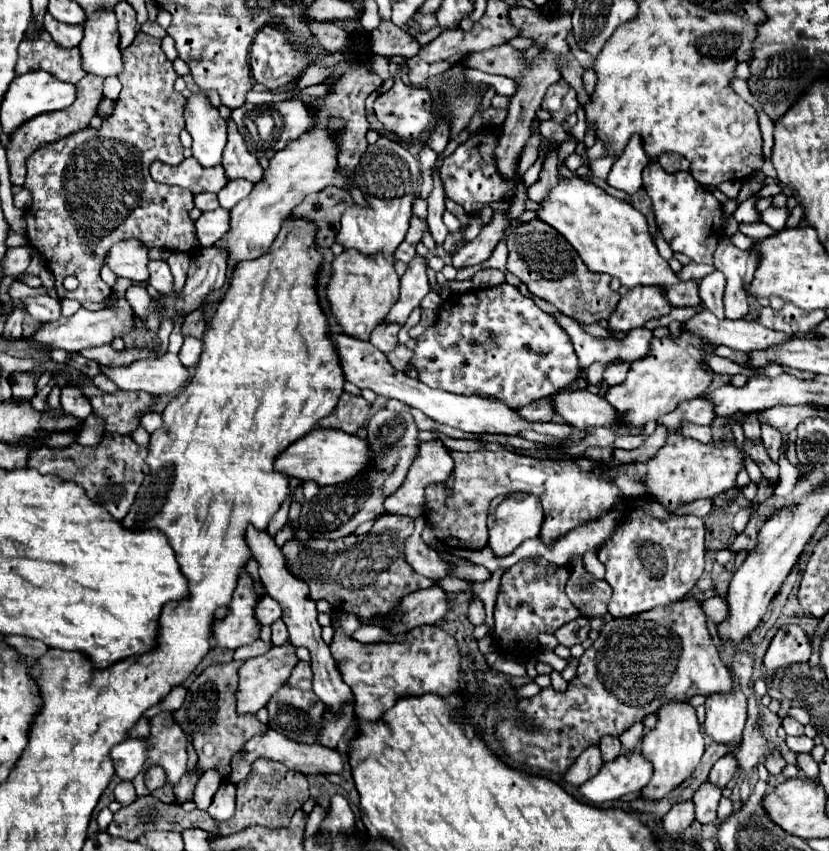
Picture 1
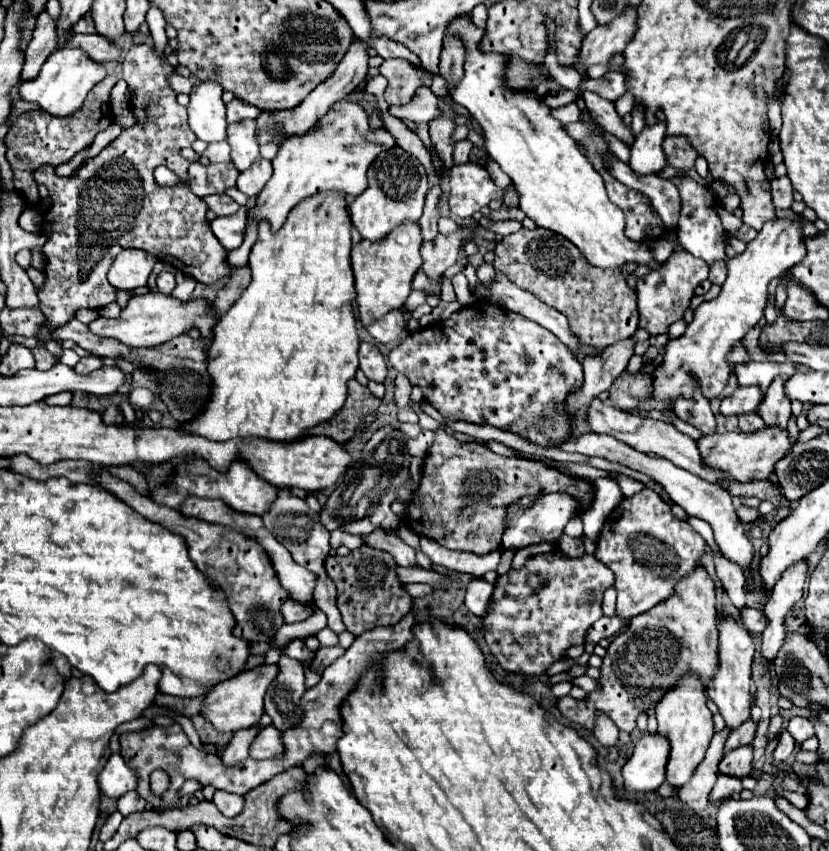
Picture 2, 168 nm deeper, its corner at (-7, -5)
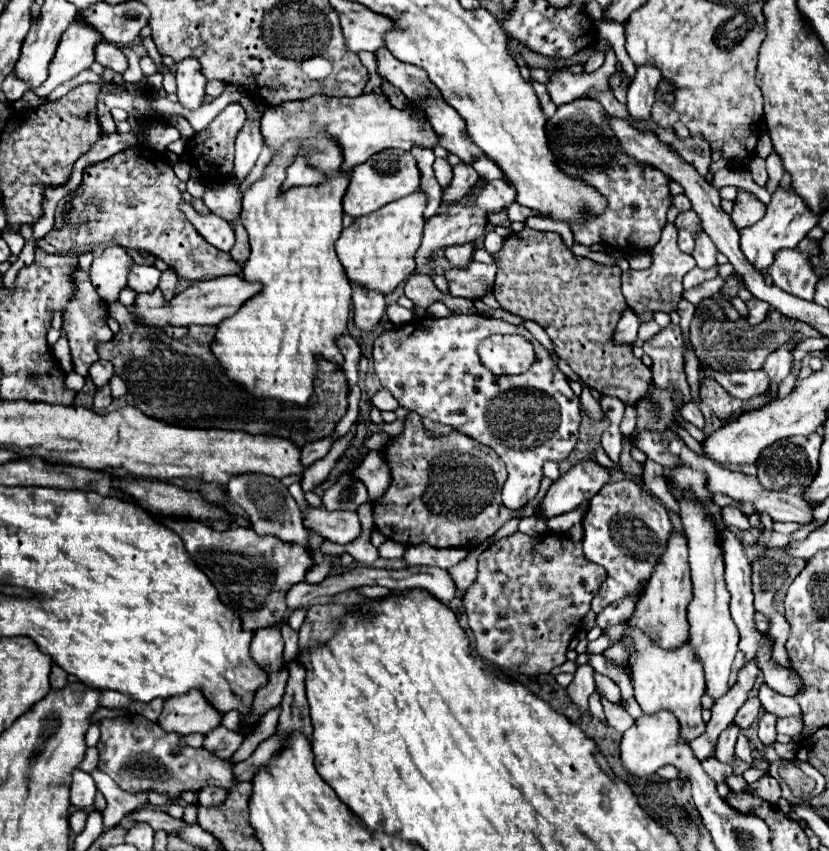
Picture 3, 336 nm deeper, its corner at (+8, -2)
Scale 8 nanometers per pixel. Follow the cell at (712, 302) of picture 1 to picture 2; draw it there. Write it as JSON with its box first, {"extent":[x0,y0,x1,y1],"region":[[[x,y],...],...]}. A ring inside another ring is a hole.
{"extent":[709,258,727,284],"region":[[[723,258],[723,262],[715,262],[715,266],[709,268],[709,280],[713,284],[723,284],[727,278],[727,258]]]}

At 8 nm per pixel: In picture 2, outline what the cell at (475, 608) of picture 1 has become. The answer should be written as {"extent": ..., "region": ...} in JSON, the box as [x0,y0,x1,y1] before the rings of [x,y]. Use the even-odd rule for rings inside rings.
{"extent":[465,580,493,616],"region":[[[471,580],[469,586],[467,586],[467,592],[465,592],[465,604],[467,608],[477,614],[477,616],[483,616],[487,612],[487,604],[489,604],[489,598],[493,594],[493,584],[485,582],[485,580]]]}

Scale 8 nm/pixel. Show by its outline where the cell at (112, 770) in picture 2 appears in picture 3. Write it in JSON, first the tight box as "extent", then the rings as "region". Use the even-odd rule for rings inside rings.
{"extent":[70,769,96,809],"region":[[[80,769],[74,771],[70,783],[70,803],[76,809],[92,809],[96,797],[96,783],[90,773],[82,773]]]}

